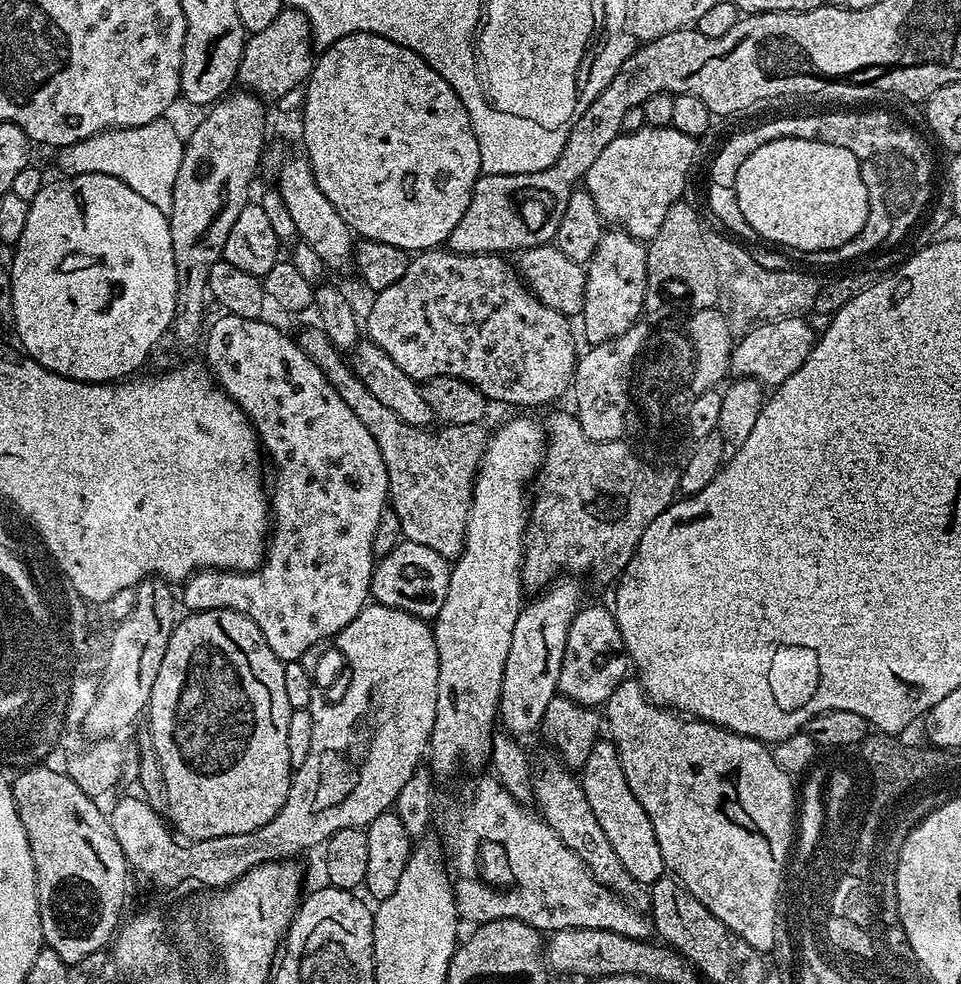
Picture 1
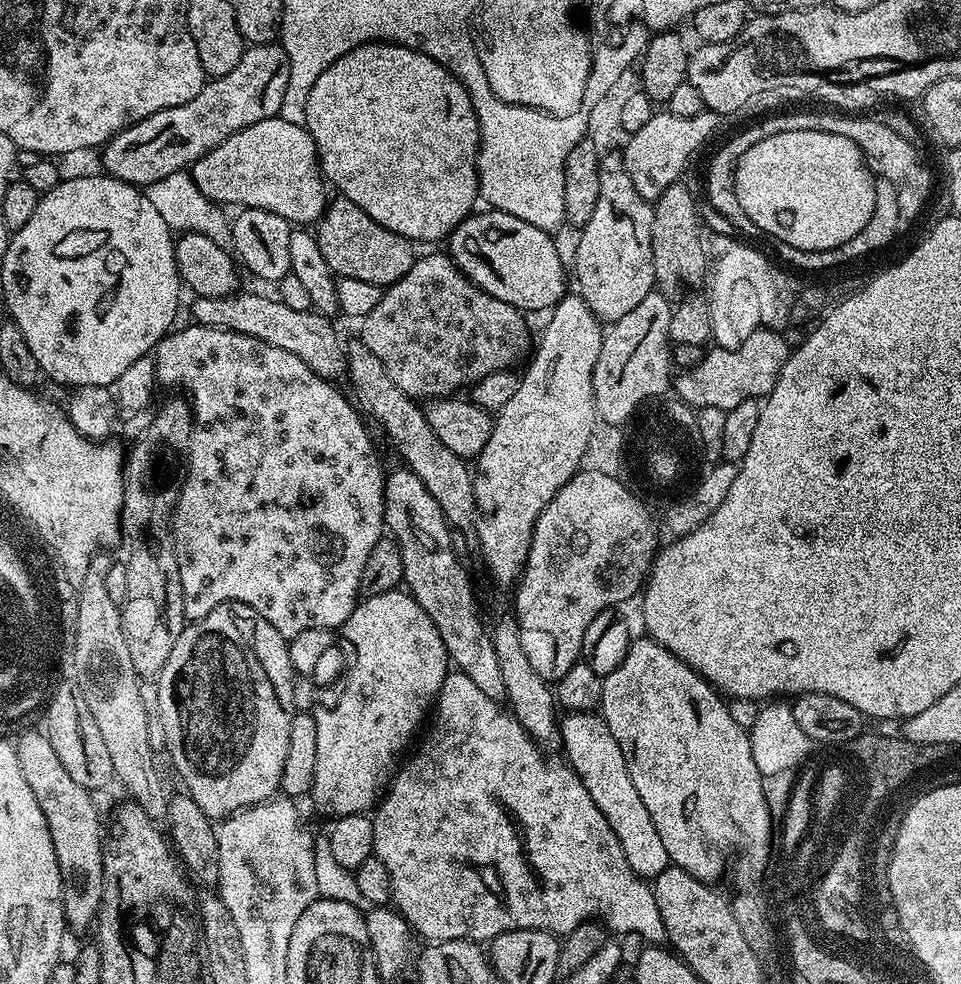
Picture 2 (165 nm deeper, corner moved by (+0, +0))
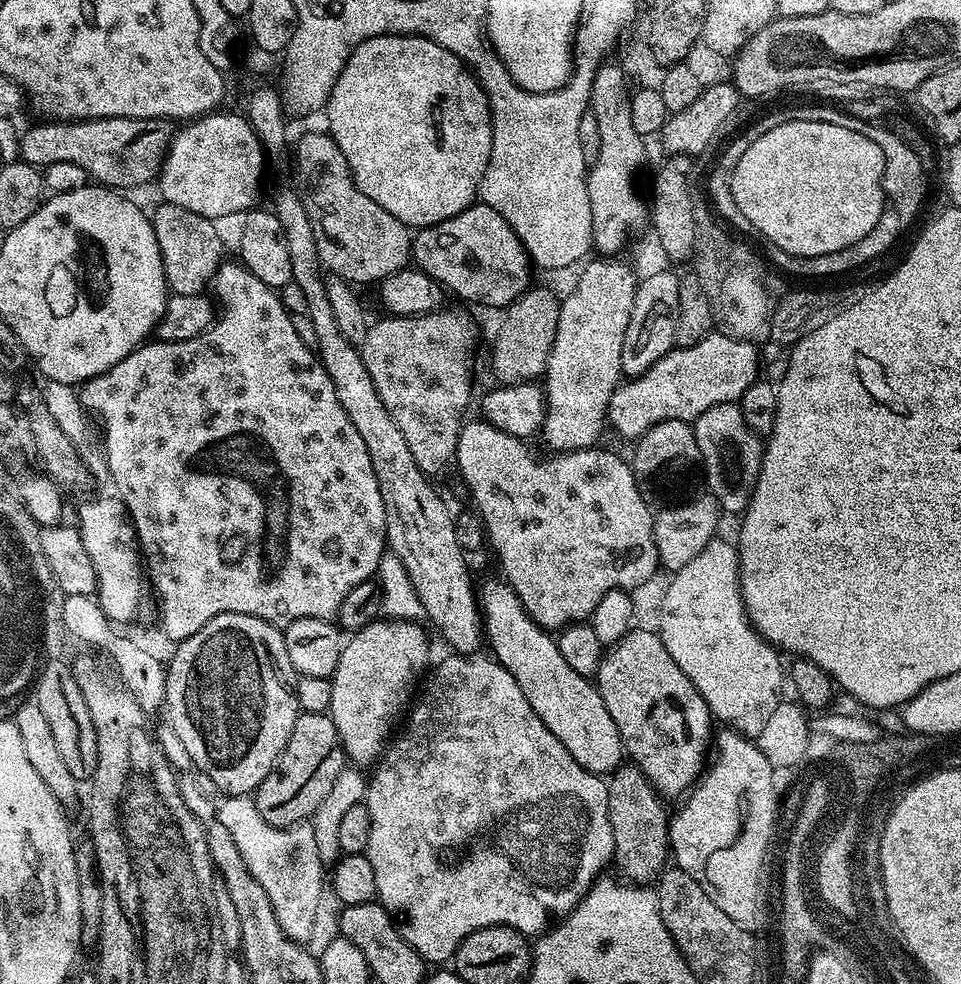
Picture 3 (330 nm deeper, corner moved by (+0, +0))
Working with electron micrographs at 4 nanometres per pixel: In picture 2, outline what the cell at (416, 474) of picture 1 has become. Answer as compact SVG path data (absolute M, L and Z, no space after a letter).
M237 290L222 298L197 296L191 302L191 319L195 323L207 328L221 328L227 332L246 334L270 346L278 346L278 350L290 350L290 354L302 358L302 362L306 362L306 366L310 366L310 370L314 370L314 374L318 374L323 380L340 382L348 375L346 348L343 343L340 345L340 336L332 325L333 321L315 310L294 310L275 295L263 296L260 292L243 290Z

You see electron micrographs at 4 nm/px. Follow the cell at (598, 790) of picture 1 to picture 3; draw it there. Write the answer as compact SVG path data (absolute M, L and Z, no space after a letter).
M503 578L488 580L478 588L478 604L482 609L482 632L486 637L486 644L492 647L491 655L518 682L522 694L526 694L526 702L534 706L534 714L542 718L546 730L570 750L570 758L578 762L588 772L597 774L611 774L620 767L626 753L624 743L618 734L618 726L614 726L614 718L610 718L610 710L606 710L606 702L602 702L602 694L589 677L578 674L562 658L562 650L558 650L556 636L549 629L544 628L522 606L518 594L512 585Z

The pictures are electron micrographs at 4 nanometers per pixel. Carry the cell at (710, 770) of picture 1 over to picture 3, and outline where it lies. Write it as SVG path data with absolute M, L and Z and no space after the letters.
M629 630L620 641L605 651L604 661L596 671L594 683L602 694L602 702L606 702L606 710L610 710L610 718L614 718L614 726L618 726L618 734L631 763L637 764L644 771L661 797L683 797L686 790L691 789L700 779L706 767L710 745L714 740L714 717L702 694L678 668L657 633Z

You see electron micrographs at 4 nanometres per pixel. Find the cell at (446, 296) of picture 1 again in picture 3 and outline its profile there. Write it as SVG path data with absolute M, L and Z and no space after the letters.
M444 308L421 316L393 316L369 323L359 352L378 397L402 430L414 461L429 478L453 467L460 429L466 423L464 411L472 400L472 355L476 352L476 324L464 308Z

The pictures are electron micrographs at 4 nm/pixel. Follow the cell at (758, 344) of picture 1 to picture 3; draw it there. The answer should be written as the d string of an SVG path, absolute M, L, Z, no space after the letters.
M713 331L706 338L694 342L694 346L673 347L671 352L658 358L658 362L654 362L650 370L646 370L641 376L625 379L610 398L607 423L618 435L625 436L629 442L635 442L642 434L646 434L646 430L650 430L663 420L694 422L702 413L710 410L710 406L739 402L742 394L746 394L748 387L761 375L760 368L762 369L761 353L753 341L735 340Z

